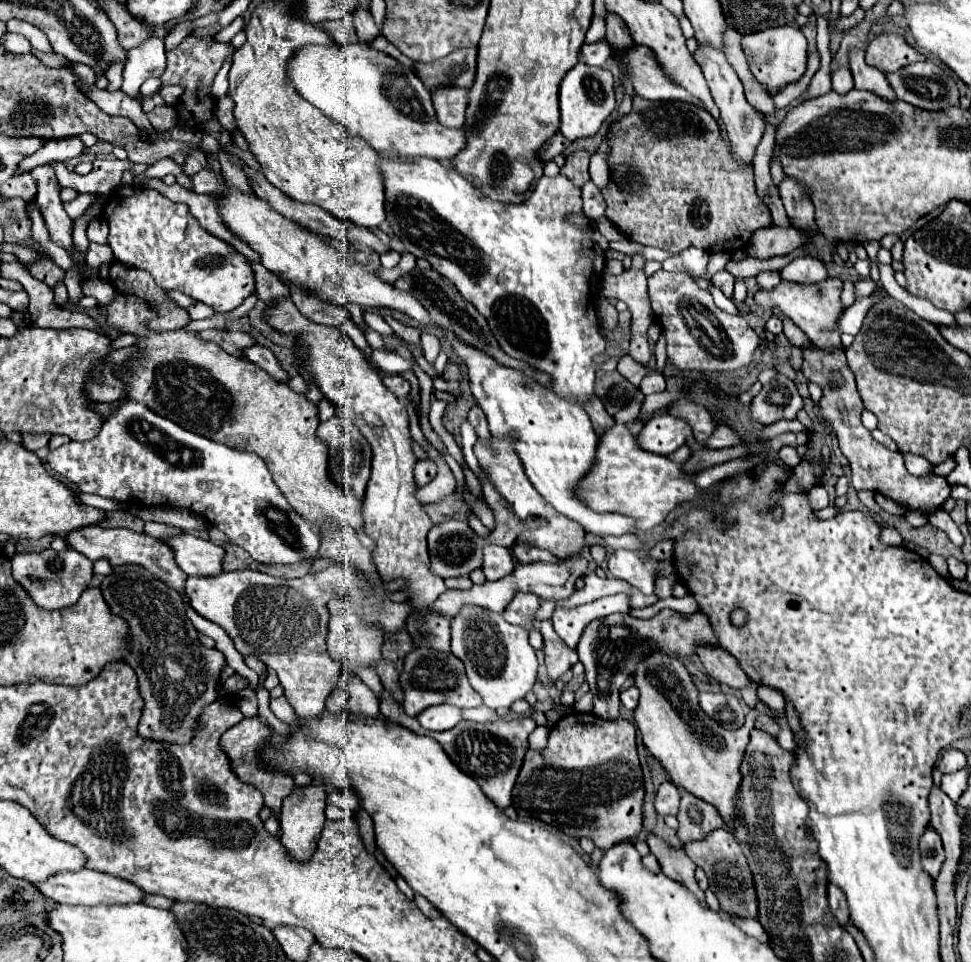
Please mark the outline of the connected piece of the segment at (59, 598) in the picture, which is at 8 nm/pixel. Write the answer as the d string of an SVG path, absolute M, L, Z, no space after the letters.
M53 549L27 555L17 553L11 557L11 565L15 579L27 589L27 593L39 603L39 607L45 609L63 609L75 603L93 577L93 561L73 549L65 549L61 553L55 553Z

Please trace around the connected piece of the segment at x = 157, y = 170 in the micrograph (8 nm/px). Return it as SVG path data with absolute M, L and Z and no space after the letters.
M165 158L157 161L149 167L142 175L145 177L156 177L162 179L167 174L175 175L177 182L192 191L192 183L189 177L183 173L180 165L171 158Z

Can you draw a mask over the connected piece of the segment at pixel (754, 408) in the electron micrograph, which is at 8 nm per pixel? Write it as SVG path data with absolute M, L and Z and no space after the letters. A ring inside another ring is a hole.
M777 375L771 383L763 385L751 403L751 417L761 425L771 425L777 419L795 419L803 407L797 387L785 375Z

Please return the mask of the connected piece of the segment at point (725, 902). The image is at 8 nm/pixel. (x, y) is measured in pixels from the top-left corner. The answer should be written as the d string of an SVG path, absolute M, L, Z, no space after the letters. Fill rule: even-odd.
M715 829L715 831L711 831L711 835L707 835L707 839L699 841L699 843L687 843L685 851L691 857L691 861L705 871L705 875L709 879L709 889L719 899L723 913L727 913L731 917L757 919L759 905L757 905L755 881L753 881L751 869L747 865L747 859L745 859L745 855L743 855L743 851L741 851L741 847L731 831Z

